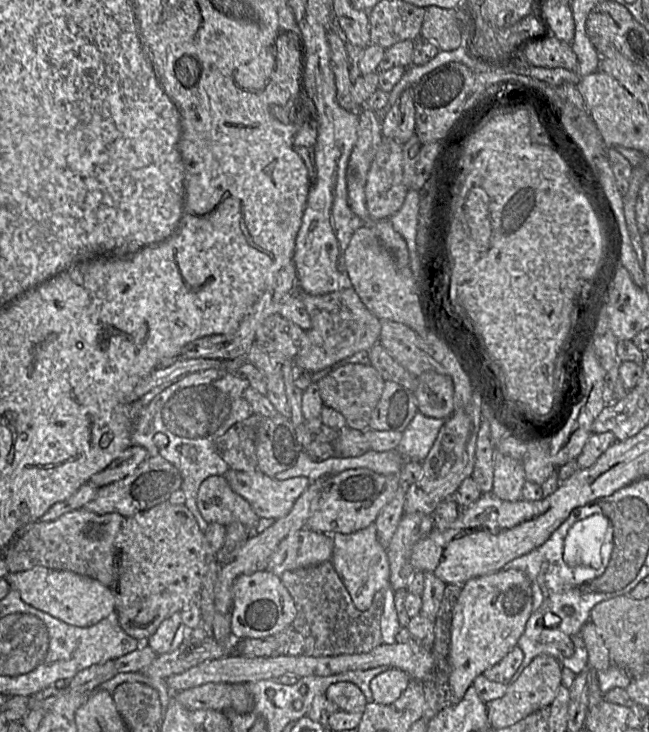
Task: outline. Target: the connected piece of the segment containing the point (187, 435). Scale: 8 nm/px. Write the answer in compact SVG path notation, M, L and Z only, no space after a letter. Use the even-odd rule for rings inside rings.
M220 369L189 374L156 395L133 425L131 445L144 447L149 457L162 456L179 470L182 477L181 489L186 497L184 505L194 515L203 533L210 524L204 520L198 509L198 490L206 478L222 476L230 469L215 451L214 441L234 424L254 414L243 397L244 390L249 386L250 383L245 377ZM157 433L168 437L166 446L160 448L155 444L154 436ZM182 445L195 447L198 451L197 458L192 460L181 454L179 449Z

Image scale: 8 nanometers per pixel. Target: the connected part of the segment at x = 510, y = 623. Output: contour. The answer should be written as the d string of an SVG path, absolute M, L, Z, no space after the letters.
M504 568L472 578L461 588L453 609L448 657L452 704L463 699L478 675L497 664L517 646L533 606L531 583L523 572L516 569Z

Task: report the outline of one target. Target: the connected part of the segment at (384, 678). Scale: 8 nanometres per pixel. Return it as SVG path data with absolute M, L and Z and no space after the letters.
M395 667L374 677L370 682L372 702L389 705L395 702L405 691L410 682L410 676Z

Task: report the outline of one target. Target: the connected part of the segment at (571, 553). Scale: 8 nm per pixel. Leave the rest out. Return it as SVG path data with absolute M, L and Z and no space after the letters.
M601 515L577 521L564 539L563 559L569 566L605 566L611 549L609 522Z

